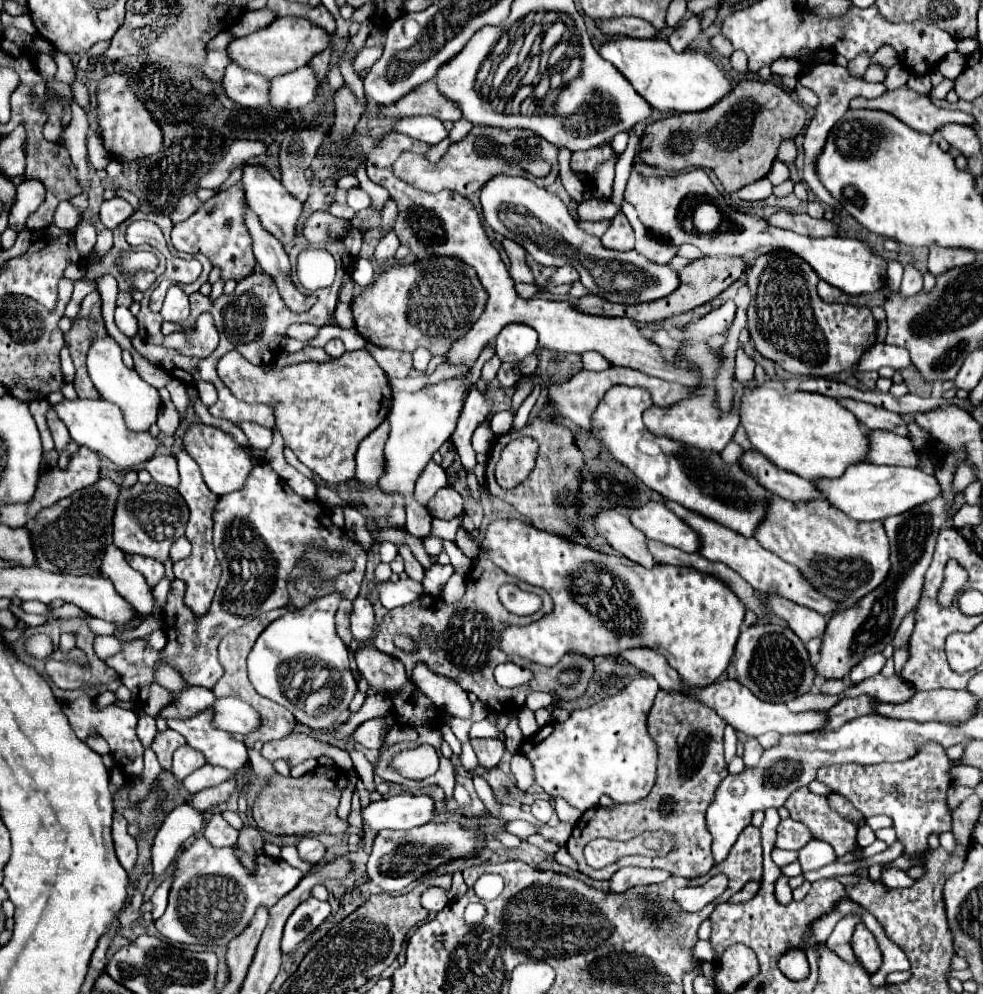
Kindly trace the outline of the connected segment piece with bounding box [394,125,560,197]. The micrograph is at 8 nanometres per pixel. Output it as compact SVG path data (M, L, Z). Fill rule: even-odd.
M472 127L472 131L460 141L448 147L446 155L436 163L428 163L424 155L416 155L416 153L404 153L396 163L394 163L394 173L404 179L406 183L420 187L424 191L432 191L438 193L442 189L450 189L456 191L464 197L478 193L494 175L504 173L504 175L524 175L526 179L530 179L532 183L540 185L540 187L548 187L556 181L560 169L558 169L558 147L548 143L546 139L538 137L534 131L528 129L498 129L498 127ZM506 159L546 159L552 163L552 171L548 177L544 179L536 179L534 175L522 171L516 165L506 165Z

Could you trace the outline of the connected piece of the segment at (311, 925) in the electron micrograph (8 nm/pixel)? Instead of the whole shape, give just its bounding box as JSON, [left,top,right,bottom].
[282,897,330,953]

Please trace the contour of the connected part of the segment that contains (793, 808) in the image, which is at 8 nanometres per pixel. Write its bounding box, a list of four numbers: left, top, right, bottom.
[784,787,858,857]

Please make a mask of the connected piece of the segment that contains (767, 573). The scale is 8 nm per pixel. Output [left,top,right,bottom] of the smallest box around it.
[666,501,838,619]

